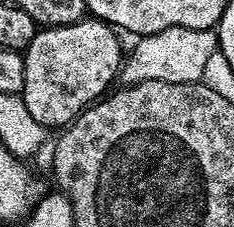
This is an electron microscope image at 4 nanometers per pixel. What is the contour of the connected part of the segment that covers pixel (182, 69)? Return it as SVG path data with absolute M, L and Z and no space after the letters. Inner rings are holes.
M170 28L157 34L138 37L135 49L126 53L121 64L124 85L140 84L146 80L198 84L205 74L205 62L217 51L217 36L210 28Z

